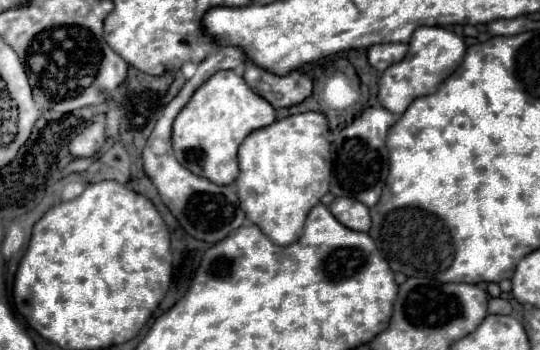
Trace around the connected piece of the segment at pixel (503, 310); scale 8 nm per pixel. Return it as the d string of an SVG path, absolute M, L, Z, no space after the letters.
M497 297L497 299L489 299L489 313L511 315L511 311L513 311L513 307L511 307L511 303L509 303L507 299L501 299L501 297Z

